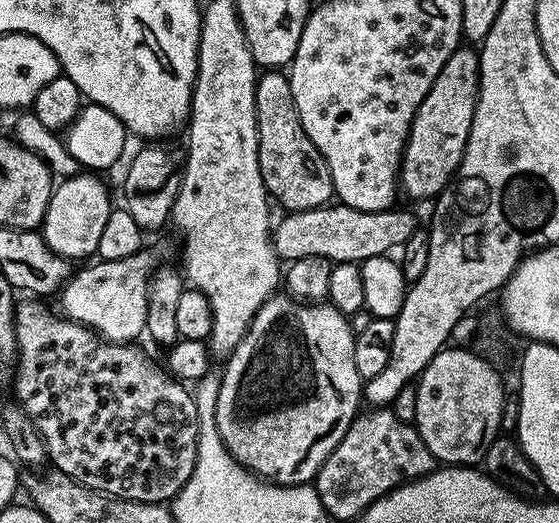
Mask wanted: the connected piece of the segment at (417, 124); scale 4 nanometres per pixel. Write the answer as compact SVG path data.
M458 48L443 64L439 76L435 76L435 84L431 84L431 92L419 104L409 129L409 139L405 142L405 154L401 158L399 186L409 198L436 199L437 195L453 181L459 164L463 160L463 152L467 148L467 140L471 136L471 120L477 107L477 93L481 87L481 60L478 51L473 48Z

